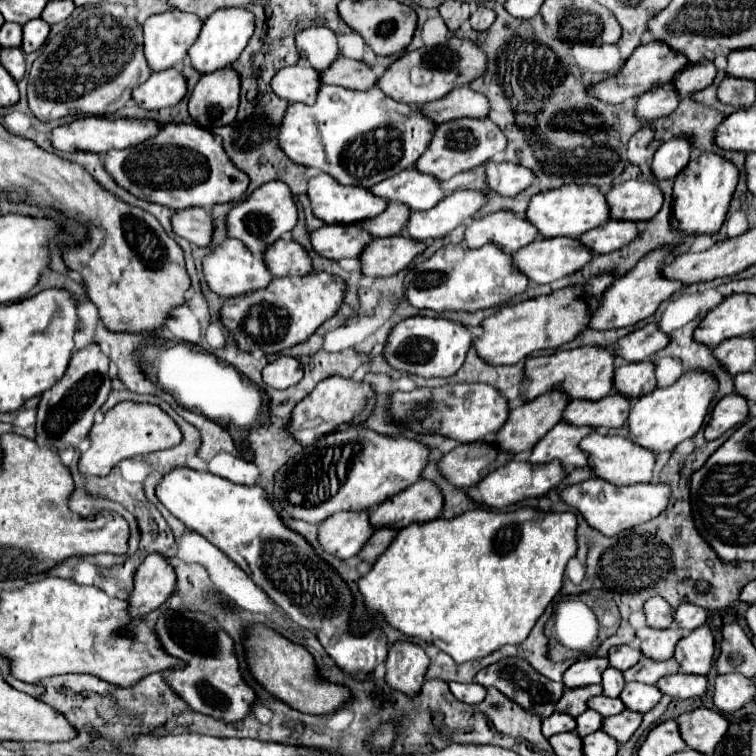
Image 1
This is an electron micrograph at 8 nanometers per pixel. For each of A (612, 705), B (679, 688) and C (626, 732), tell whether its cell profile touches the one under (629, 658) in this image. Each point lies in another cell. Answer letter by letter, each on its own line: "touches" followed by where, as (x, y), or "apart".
A: apart
B: apart
C: apart

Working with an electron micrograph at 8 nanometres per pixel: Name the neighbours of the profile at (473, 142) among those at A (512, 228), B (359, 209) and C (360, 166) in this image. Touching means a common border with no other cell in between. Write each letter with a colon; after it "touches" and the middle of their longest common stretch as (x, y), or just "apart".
A: apart
B: apart
C: touches (428, 145)

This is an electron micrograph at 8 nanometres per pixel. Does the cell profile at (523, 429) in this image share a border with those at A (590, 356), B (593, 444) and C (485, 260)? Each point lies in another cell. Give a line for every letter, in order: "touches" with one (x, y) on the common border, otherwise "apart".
A: touches (549, 391)
B: apart
C: apart

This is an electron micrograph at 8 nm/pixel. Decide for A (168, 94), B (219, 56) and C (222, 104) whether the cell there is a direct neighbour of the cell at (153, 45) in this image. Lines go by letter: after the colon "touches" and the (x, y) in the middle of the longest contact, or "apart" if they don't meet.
A: touches (163, 69)
B: touches (195, 41)
C: apart

